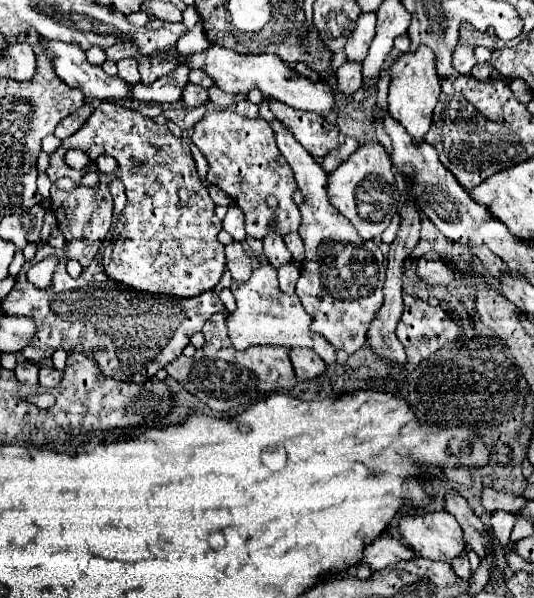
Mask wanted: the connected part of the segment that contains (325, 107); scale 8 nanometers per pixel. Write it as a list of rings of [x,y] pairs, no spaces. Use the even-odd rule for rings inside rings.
[[[211,44],[209,48],[189,54],[189,56],[177,52],[175,58],[181,66],[187,66],[189,70],[207,72],[209,78],[213,78],[213,82],[227,94],[247,94],[249,90],[257,88],[267,98],[275,98],[295,110],[309,110],[309,112],[317,112],[317,114],[333,112],[337,106],[331,86],[327,82],[323,82],[323,80],[311,82],[311,80],[303,78],[301,74],[293,72],[287,64],[283,64],[279,60],[279,56],[273,56],[273,54],[239,54],[235,50]]]

